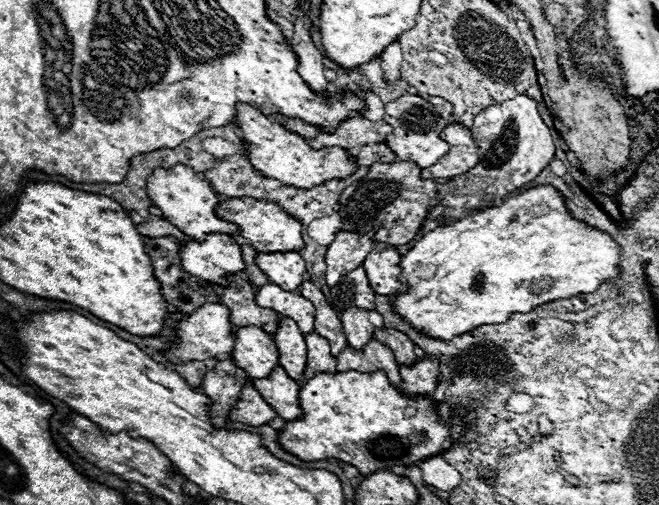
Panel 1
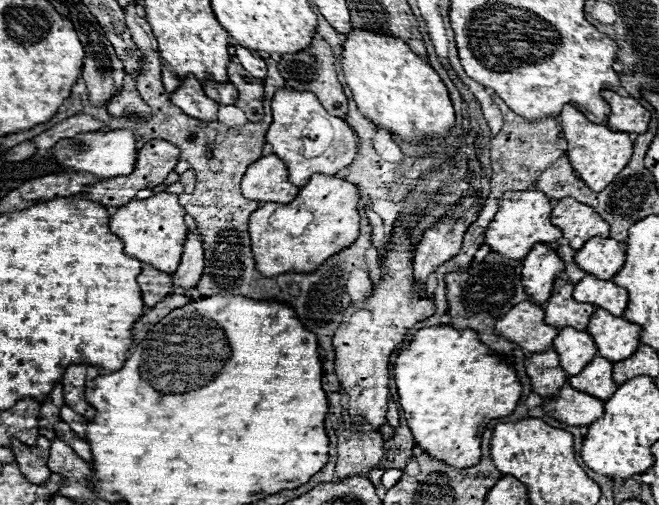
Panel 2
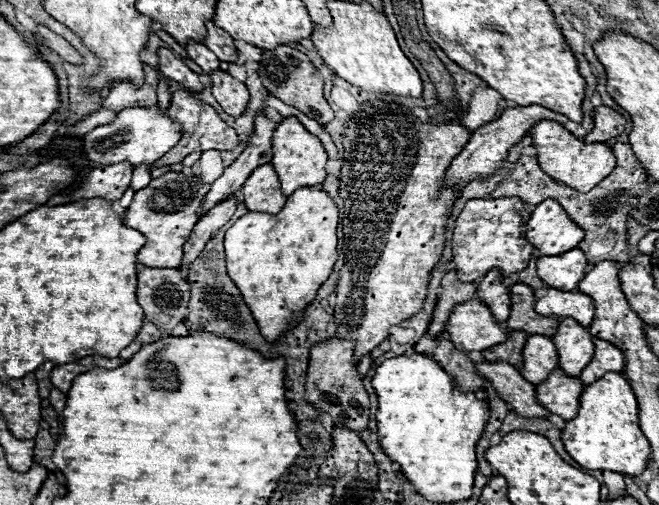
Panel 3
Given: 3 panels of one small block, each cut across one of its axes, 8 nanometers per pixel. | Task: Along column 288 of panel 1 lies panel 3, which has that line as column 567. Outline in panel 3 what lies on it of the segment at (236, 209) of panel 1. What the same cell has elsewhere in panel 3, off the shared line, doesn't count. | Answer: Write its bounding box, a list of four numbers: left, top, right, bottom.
[524,200,584,256]

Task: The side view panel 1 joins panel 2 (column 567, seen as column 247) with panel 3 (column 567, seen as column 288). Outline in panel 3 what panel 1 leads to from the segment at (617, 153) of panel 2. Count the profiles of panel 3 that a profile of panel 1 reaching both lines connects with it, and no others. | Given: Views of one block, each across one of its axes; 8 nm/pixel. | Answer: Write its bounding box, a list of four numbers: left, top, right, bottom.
[530,120,616,192]

